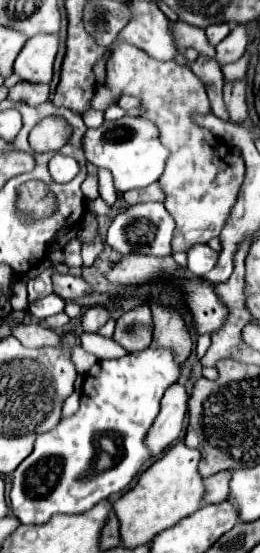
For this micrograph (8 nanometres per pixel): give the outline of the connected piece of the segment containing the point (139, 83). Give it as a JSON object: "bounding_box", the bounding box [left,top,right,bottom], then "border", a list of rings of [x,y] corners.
{"bounding_box":[90,42,244,250],"border":[[[118,42],[112,48],[112,56],[106,64],[106,76],[108,86],[96,88],[90,108],[104,110],[114,98],[124,94],[138,96],[142,100],[142,108],[146,110],[144,118],[152,120],[160,128],[160,140],[172,152],[164,174],[158,180],[166,194],[164,206],[176,220],[172,250],[190,250],[194,244],[206,244],[208,240],[218,238],[230,218],[232,206],[238,200],[244,180],[244,160],[234,156],[230,148],[212,132],[198,128],[190,120],[192,112],[210,112],[202,80],[184,64],[154,60],[130,42]]]}

